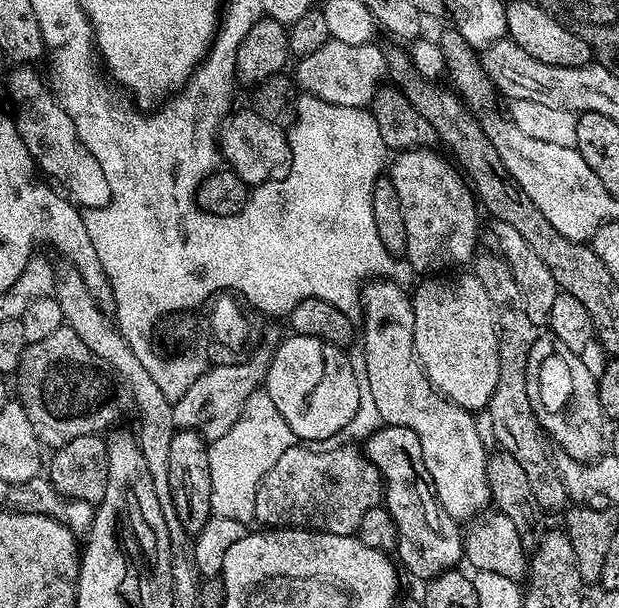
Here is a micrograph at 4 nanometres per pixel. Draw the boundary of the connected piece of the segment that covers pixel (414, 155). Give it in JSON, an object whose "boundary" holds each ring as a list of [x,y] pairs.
{"boundary":[[[424,145],[401,150],[397,155],[400,156],[393,163],[391,160],[386,175],[394,181],[398,201],[402,201],[402,218],[406,221],[404,255],[413,272],[444,273],[459,268],[459,263],[471,264],[478,251],[478,203],[463,174],[443,154],[435,155]]]}

